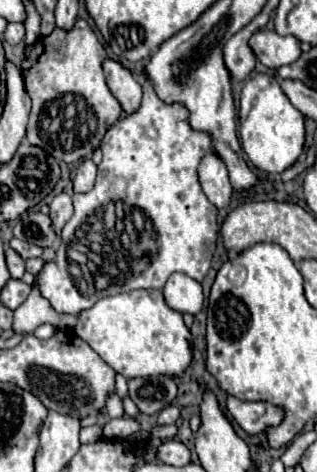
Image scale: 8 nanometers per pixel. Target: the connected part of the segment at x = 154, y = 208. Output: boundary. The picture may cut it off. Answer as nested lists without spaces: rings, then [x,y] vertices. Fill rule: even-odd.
[[[145,78],[143,82],[143,100],[139,104],[139,108],[133,112],[133,114],[123,114],[121,120],[117,124],[113,124],[103,140],[101,140],[101,150],[103,150],[103,160],[101,164],[97,166],[97,182],[93,186],[91,192],[87,194],[75,194],[73,196],[73,206],[75,206],[75,212],[71,216],[71,220],[65,224],[63,232],[61,232],[61,244],[57,248],[57,256],[55,260],[47,262],[41,270],[41,274],[37,276],[39,278],[39,286],[41,286],[41,294],[51,302],[51,306],[57,310],[57,312],[63,312],[63,314],[79,314],[81,310],[87,310],[89,306],[93,306],[93,302],[97,302],[97,298],[103,298],[103,296],[113,296],[113,294],[121,294],[121,292],[127,292],[127,290],[137,290],[137,288],[155,288],[155,290],[161,290],[167,282],[167,278],[173,274],[173,272],[183,272],[187,276],[191,276],[193,280],[201,282],[209,270],[209,262],[213,260],[213,254],[215,254],[215,248],[217,248],[217,238],[219,238],[219,224],[217,224],[217,208],[207,200],[207,196],[203,194],[201,190],[201,184],[197,180],[197,166],[201,162],[201,158],[213,150],[213,140],[211,140],[211,134],[209,132],[197,132],[189,126],[189,110],[179,104],[179,102],[173,102],[173,104],[167,104],[163,102],[155,90],[153,90],[153,84],[149,78]],[[71,268],[79,268],[81,274],[75,276],[75,272]]]

